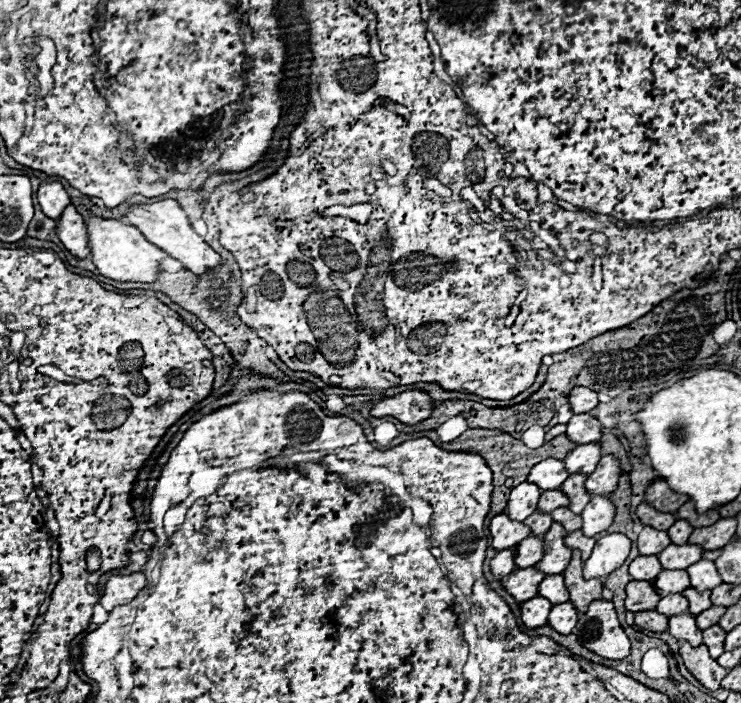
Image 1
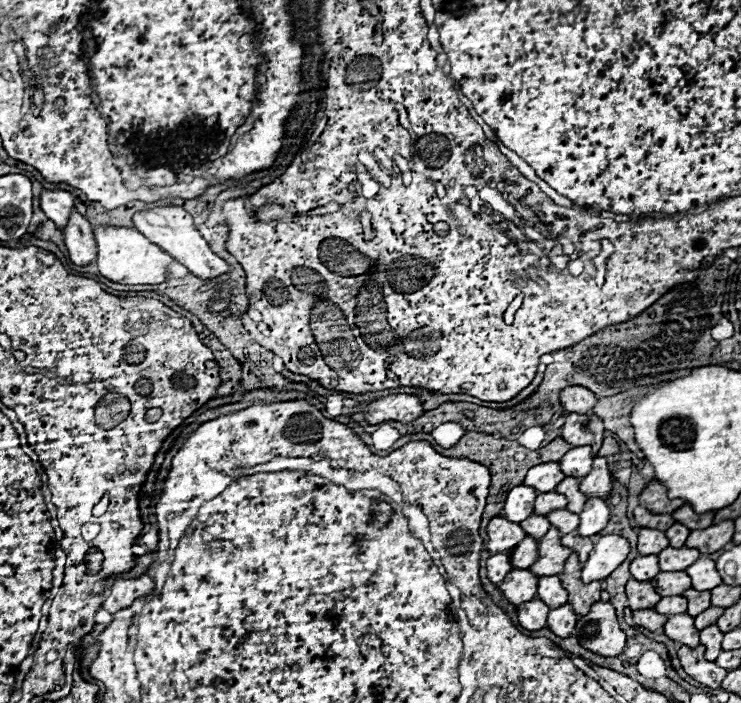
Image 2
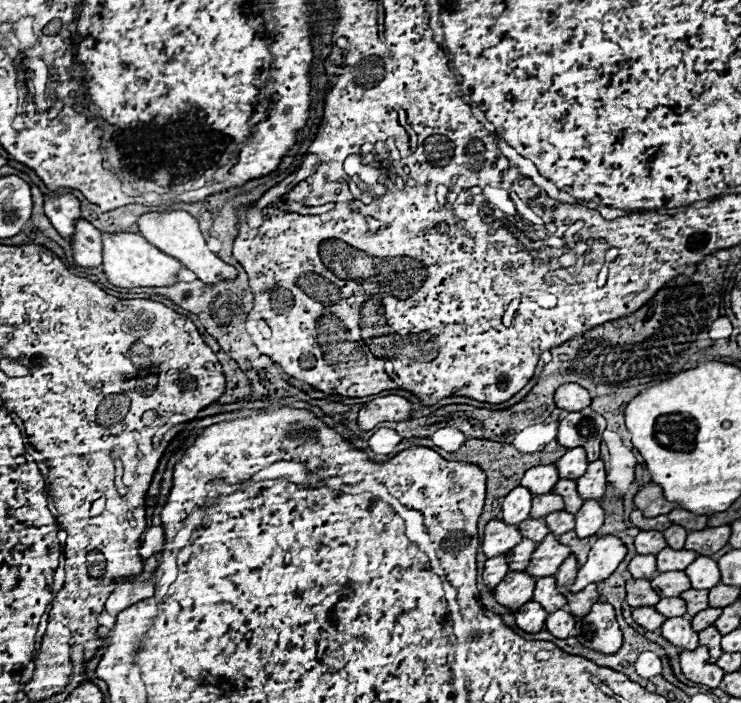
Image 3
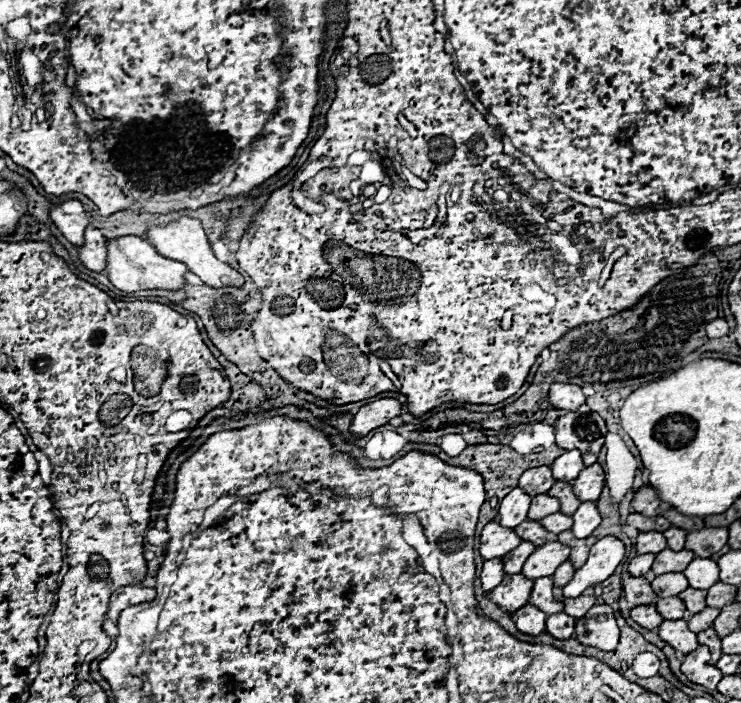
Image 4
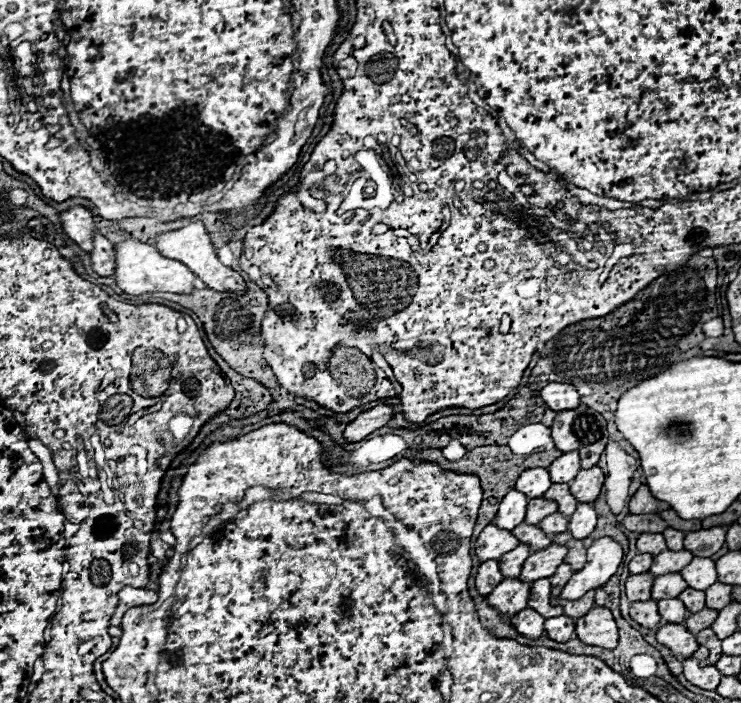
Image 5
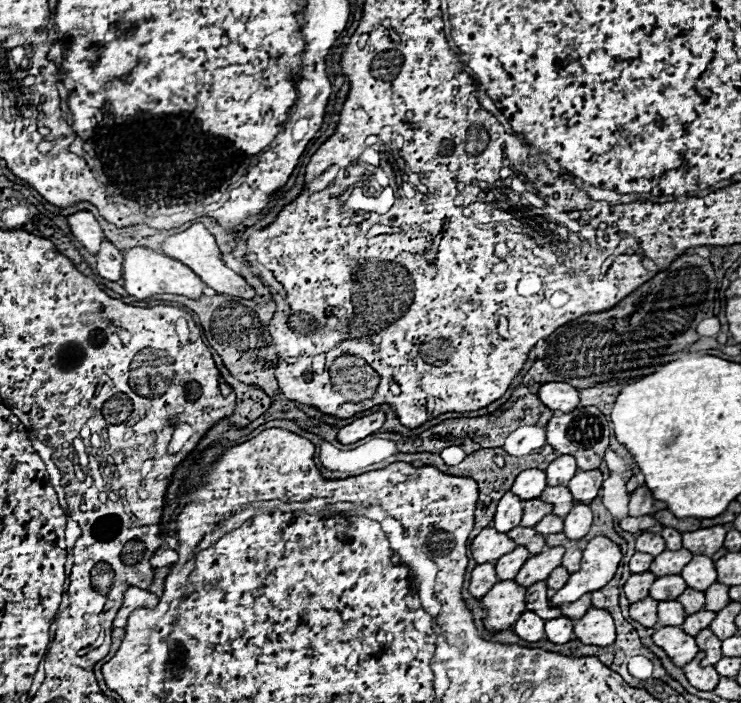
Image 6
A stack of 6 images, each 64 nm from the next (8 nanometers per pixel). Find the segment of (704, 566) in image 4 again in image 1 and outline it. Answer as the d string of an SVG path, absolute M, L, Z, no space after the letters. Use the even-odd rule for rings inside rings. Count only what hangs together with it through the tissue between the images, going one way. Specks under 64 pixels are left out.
M700 560L696 566L688 566L688 574L692 580L692 588L696 590L712 590L722 584L722 578L712 560Z

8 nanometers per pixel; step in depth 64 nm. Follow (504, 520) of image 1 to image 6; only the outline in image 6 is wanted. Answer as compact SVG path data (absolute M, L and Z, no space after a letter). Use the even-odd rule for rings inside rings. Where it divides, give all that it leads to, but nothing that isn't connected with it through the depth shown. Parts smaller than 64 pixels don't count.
M490 526L484 528L472 542L470 550L472 550L472 558L478 564L484 562L496 562L496 558L512 552L516 548L516 542L512 542L512 538L508 538L508 534L500 534L496 530L492 530Z

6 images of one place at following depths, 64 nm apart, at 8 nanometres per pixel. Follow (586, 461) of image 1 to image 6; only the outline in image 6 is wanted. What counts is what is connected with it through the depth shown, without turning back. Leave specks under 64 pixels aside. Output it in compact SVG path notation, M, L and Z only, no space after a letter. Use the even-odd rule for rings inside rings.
M570 454L558 456L548 468L546 468L546 476L548 476L548 486L558 486L558 484L568 484L568 478L572 478L572 474L576 474L578 466L576 466L576 458Z

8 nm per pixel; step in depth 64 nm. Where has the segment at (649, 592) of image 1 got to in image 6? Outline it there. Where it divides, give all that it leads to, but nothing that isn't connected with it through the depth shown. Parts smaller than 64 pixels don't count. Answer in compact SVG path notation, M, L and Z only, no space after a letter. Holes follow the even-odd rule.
M644 572L644 574L632 574L628 578L628 582L624 584L624 592L626 592L628 600L630 602L640 602L640 600L648 598L648 590L650 590L650 586L652 586L654 580L656 580L656 576L648 574L648 572Z

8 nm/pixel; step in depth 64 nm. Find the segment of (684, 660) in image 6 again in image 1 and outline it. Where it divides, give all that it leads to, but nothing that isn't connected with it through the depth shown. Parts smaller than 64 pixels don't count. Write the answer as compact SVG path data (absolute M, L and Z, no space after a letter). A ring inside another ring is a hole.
M688 612L672 616L668 632L680 642L690 642L692 646L702 644L702 630L696 626L696 616L692 616Z

